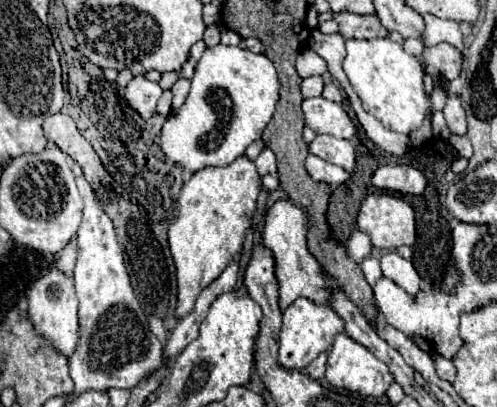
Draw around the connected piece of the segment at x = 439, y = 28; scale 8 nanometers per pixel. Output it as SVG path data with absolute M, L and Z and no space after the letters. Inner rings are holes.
M428 17L428 27L424 29L424 47L438 45L442 41L446 41L446 43L458 47L458 49L464 47L462 33L460 33L458 23L456 21L450 21L450 19Z

